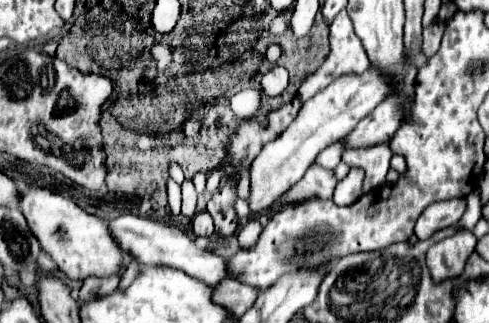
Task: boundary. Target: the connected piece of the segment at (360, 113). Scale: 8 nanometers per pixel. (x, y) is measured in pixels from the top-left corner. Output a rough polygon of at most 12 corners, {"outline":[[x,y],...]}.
{"outline":[[342,74],[302,104],[250,168],[250,208],[290,190],[386,98],[382,74]]}

